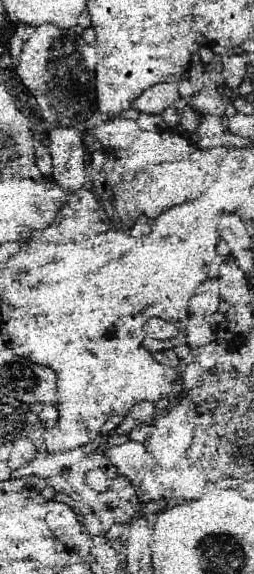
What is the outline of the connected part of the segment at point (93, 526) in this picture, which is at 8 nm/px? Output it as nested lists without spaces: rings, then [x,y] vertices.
[[[91,515],[91,517],[83,517],[83,527],[85,527],[85,531],[87,531],[89,535],[103,535],[101,523],[99,523],[99,519],[97,519],[95,515]]]

